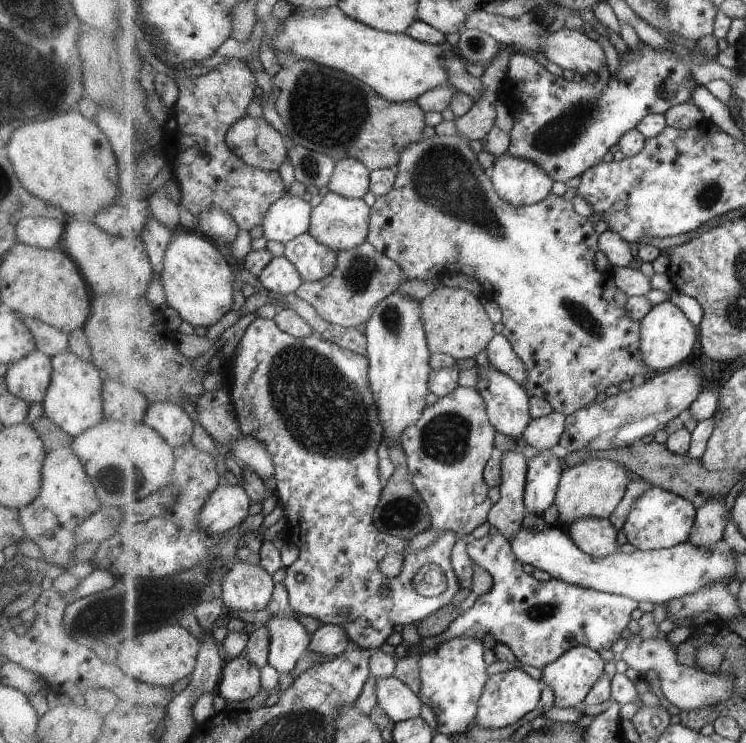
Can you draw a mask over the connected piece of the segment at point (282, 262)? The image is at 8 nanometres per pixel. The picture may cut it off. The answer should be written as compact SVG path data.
M275 257L260 274L262 285L270 291L289 295L304 283L299 269L287 257Z

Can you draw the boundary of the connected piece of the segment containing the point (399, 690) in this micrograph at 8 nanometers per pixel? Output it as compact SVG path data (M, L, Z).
M397 677L376 678L378 706L396 724L413 717L421 716L424 702L420 695Z

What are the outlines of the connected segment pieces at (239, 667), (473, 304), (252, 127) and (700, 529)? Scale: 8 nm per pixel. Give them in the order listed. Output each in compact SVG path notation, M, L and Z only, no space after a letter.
M244 654L225 663L218 684L220 692L229 701L249 700L261 692L261 670Z
M438 286L420 303L432 353L447 353L457 360L474 358L488 348L490 340L496 335L485 306L479 302L475 294L461 287Z
M245 115L229 129L226 140L237 156L261 170L278 171L289 160L285 138L262 116Z
M709 499L698 508L688 542L698 547L708 547L720 541L725 536L723 532L727 528L729 513L725 499Z

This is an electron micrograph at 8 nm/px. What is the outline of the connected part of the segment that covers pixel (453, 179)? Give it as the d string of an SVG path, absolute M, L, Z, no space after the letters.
M434 135L430 138L424 138L422 141L418 143L409 143L402 152L400 163L397 166L397 178L395 186L383 196L376 198L372 208L372 215L371 215L371 224L370 224L370 233L368 236L368 240L371 241L376 247L379 252L384 252L389 258L392 258L394 261L397 261L404 272L406 279L421 279L421 280L429 280L441 277L443 274L455 275L461 274L466 275L467 277L476 278L482 285L487 292L491 292L491 298L495 302L499 304L502 310L502 318L501 322L504 324L504 328L502 333L511 341L515 352L522 358L522 361L525 363L527 372L528 372L528 379L527 382L524 384L526 391L530 394L531 397L542 398L548 400L555 411L561 412L566 417L572 415L574 412L577 412L579 409L585 408L587 405L590 405L594 402L595 398L601 394L601 392L605 392L611 384L614 386L619 386L621 382L625 382L625 380L632 380L635 375L643 375L649 372L650 366L645 362L642 350L641 350L641 343L642 343L642 336L641 336L641 329L642 324L641 321L635 320L633 316L629 314L628 311L628 300L629 295L626 292L623 292L619 286L617 286L616 278L614 275L614 271L611 269L601 271L597 268L597 258L595 258L595 254L599 252L600 245L598 244L598 240L600 239L600 234L597 233L595 230L595 223L591 222L591 220L587 220L584 216L581 216L581 213L577 212L575 205L573 204L572 200L565 200L562 196L557 196L555 194L549 193L547 198L544 198L541 202L538 202L534 205L527 205L527 206L517 206L511 204L509 201L506 201L504 198L501 198L500 194L497 192L495 185L493 184L491 173L483 170L483 167L480 165L478 161L478 154L473 152L473 148L471 148L471 144L467 142L467 140L463 140L463 138L456 138L452 136L445 136L445 135Z

